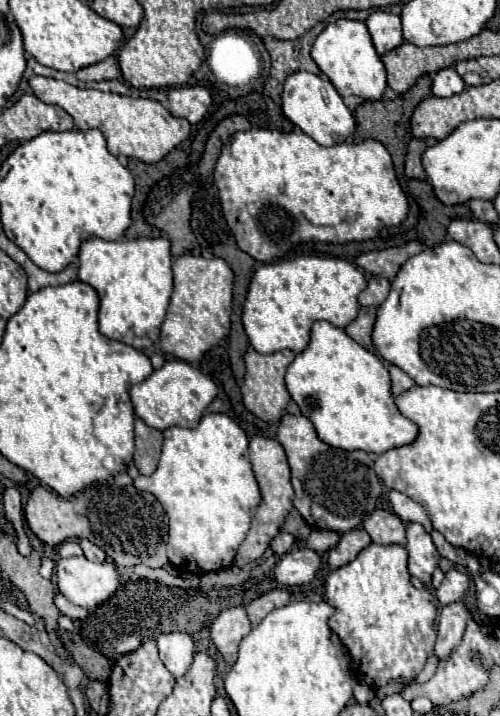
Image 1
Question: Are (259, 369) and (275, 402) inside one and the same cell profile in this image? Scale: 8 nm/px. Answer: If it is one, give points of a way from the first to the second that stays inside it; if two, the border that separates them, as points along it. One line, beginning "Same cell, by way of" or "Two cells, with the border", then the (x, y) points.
Same cell, by way of (281, 392)

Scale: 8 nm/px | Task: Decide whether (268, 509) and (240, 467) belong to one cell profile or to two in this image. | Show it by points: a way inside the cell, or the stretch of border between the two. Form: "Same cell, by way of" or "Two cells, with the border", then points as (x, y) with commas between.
Two cells, with the border (233, 564), (236, 551), (244, 542), (250, 530), (253, 512), (258, 508), (261, 501), (258, 482), (252, 471), (247, 452), (249, 438)

